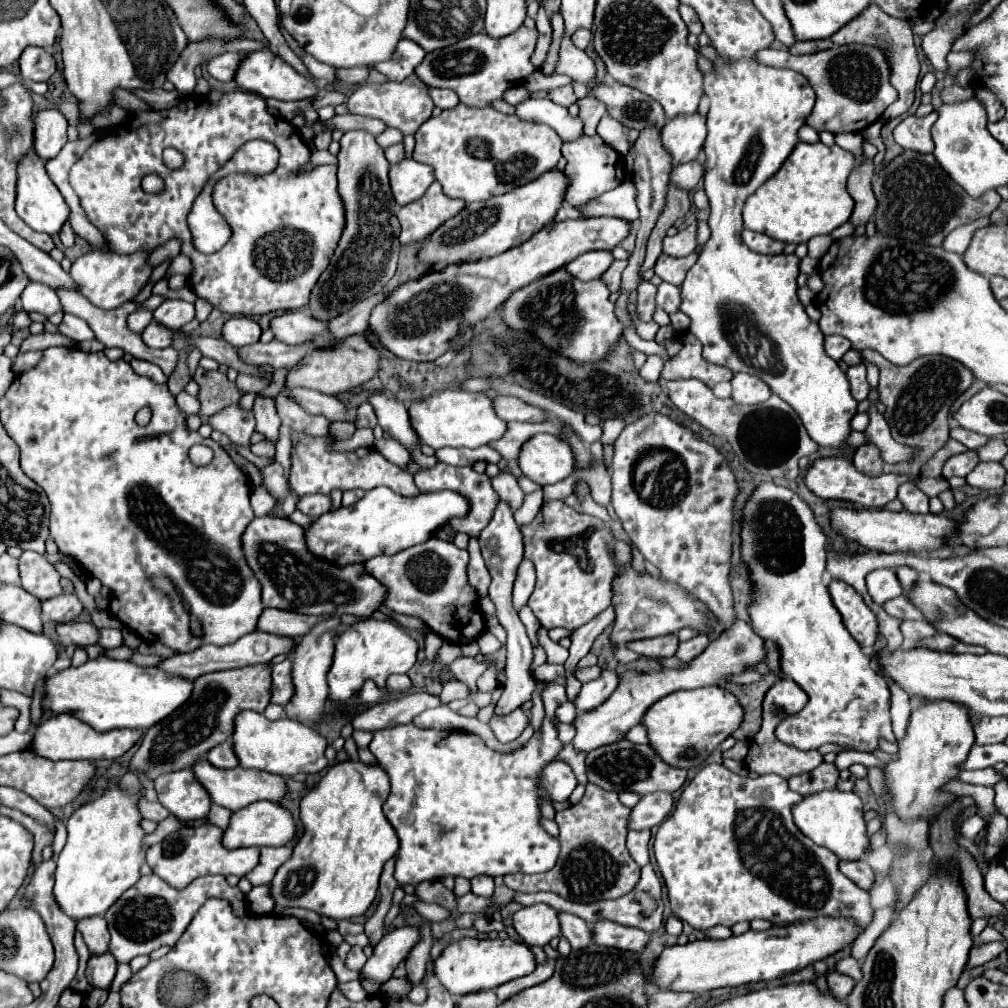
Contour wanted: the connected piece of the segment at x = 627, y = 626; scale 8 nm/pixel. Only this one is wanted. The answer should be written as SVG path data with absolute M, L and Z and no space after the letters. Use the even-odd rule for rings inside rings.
M608 548L608 554L612 556L614 564L618 566L618 578L614 580L612 588L612 606L616 612L616 620L614 620L614 632L612 632L612 644L614 646L624 646L630 640L640 640L640 638L656 638L656 636L664 636L664 634L672 634L678 632L680 628L694 628L702 634L714 632L714 634L722 634L724 630L720 630L720 622L716 622L716 618L712 618L710 610L694 596L690 596L684 588L662 580L662 578L654 578L648 572L636 572L632 562L628 564L618 564L614 558L614 550Z

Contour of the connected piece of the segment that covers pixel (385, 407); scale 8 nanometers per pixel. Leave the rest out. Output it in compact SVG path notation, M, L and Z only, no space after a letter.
M380 392L370 394L368 402L374 408L378 424L384 428L386 434L400 440L408 450L418 444L418 436L414 434L414 428L408 418L408 408L402 402L398 402L396 398L388 398Z

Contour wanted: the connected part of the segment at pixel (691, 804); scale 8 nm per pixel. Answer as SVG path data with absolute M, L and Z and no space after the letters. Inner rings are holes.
M708 764L706 768L702 768L698 772L698 776L684 788L684 792L682 792L680 800L676 802L672 814L660 824L660 828L654 836L654 854L656 854L658 868L662 872L662 878L666 882L666 888L668 888L668 898L670 898L670 906L672 906L674 916L678 916L682 922L688 922L692 928L702 930L702 932L708 930L708 928L714 928L718 924L732 928L736 922L754 920L754 918L764 918L764 920L770 920L772 924L792 924L796 920L810 920L810 918L816 918L816 916L848 916L848 918L858 920L860 926L866 928L872 922L872 914L874 914L874 910L870 906L868 892L858 888L856 884L852 884L850 878L846 878L840 872L840 868L838 868L840 860L832 852L828 852L826 848L816 846L810 838L800 834L800 830L794 826L792 806L800 800L802 800L802 796L798 792L792 792L788 788L788 782L784 778L776 776L776 774L750 778L750 776L734 774L722 764Z

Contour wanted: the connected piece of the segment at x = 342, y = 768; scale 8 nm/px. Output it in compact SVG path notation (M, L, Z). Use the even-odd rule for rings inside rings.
M340 762L328 770L320 784L310 790L300 802L302 834L292 848L292 856L284 862L274 880L270 894L278 908L306 908L332 920L350 920L362 916L376 898L378 878L386 860L396 856L398 838L392 824L382 812L382 804L390 794L388 774L380 766L366 766L362 762Z

